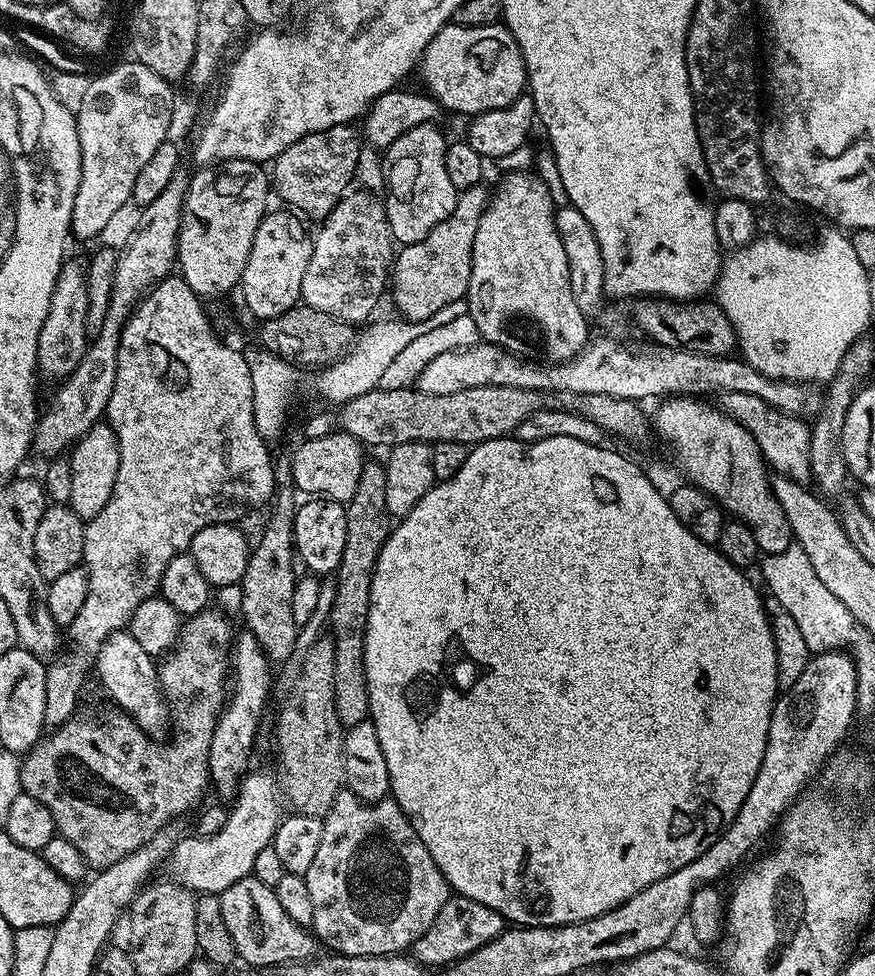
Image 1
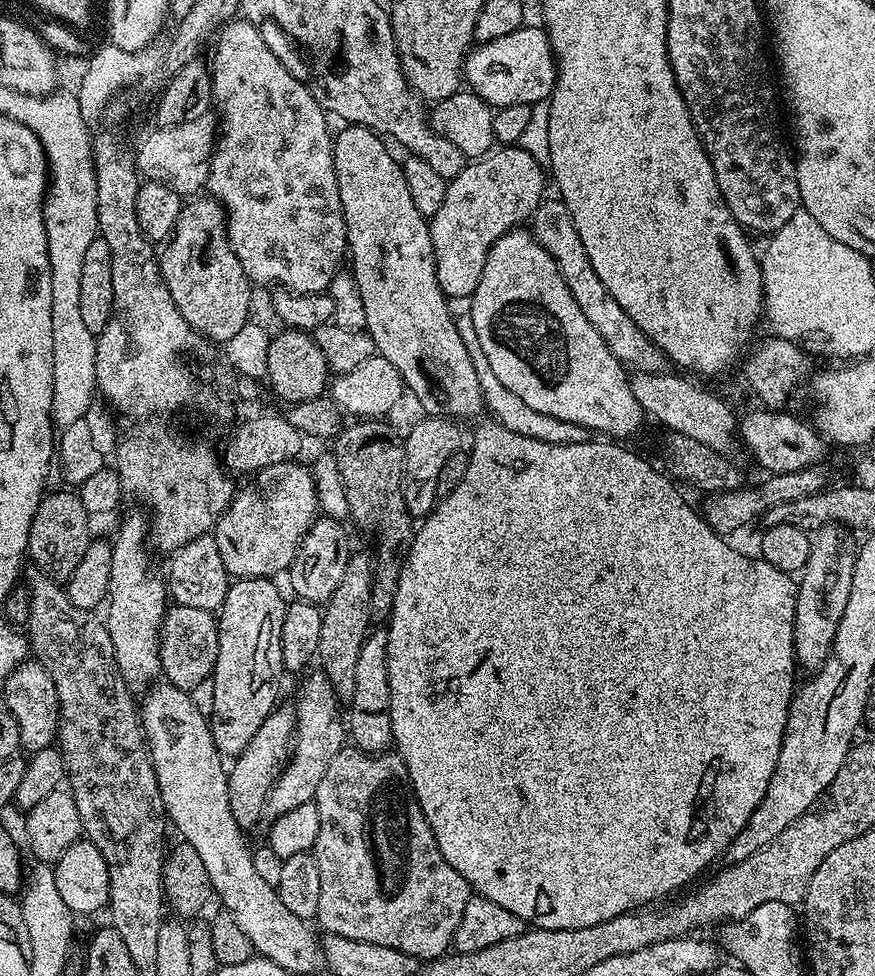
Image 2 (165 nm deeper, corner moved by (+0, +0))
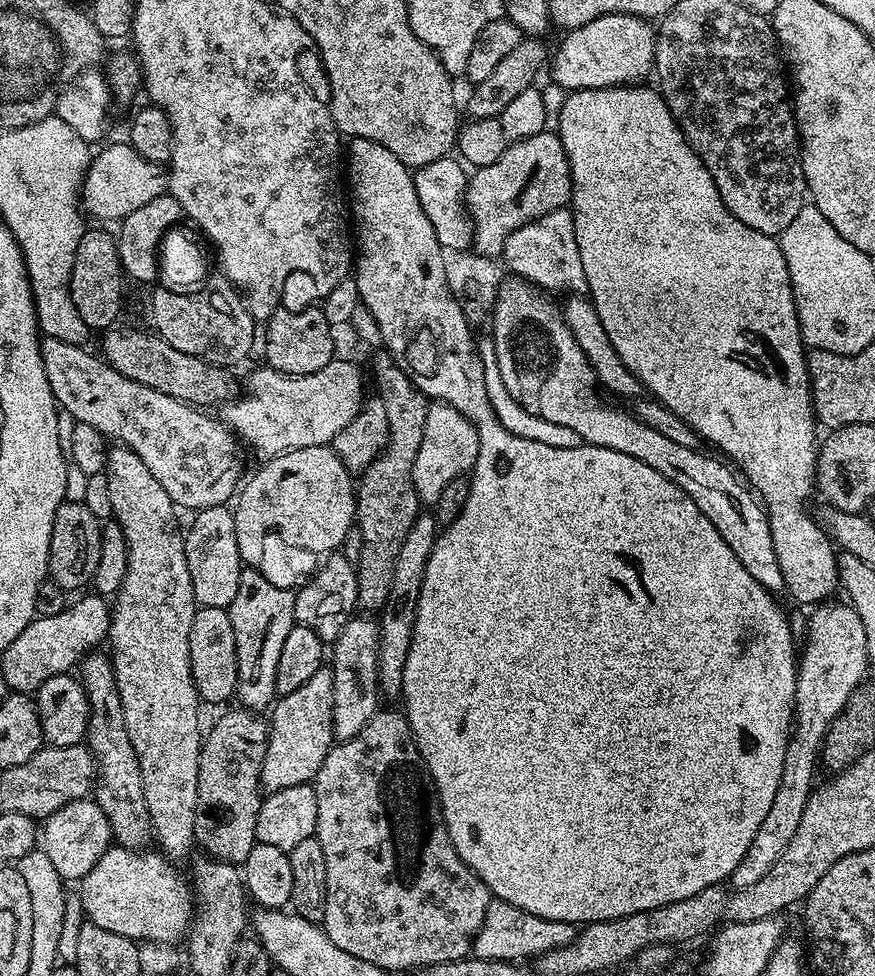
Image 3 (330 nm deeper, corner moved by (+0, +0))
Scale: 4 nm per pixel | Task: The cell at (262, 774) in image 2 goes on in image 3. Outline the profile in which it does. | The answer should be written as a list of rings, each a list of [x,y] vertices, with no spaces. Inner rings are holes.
[[[325,666],[312,675],[306,683],[298,686],[294,694],[279,697],[271,705],[272,720],[268,729],[268,744],[265,746],[265,760],[262,762],[260,783],[265,793],[286,790],[286,786],[302,786],[315,781],[318,770],[322,770],[322,762],[326,762],[326,754],[334,747],[334,682],[331,667]]]

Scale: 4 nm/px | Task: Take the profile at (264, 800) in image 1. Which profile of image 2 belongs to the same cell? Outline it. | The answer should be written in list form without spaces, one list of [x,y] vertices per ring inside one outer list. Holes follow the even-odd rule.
[[[322,670],[315,671],[309,671],[303,677],[305,680],[300,688],[300,697],[294,701],[296,727],[294,739],[290,744],[290,755],[268,795],[266,812],[272,818],[286,814],[286,810],[294,810],[294,806],[313,803],[318,782],[322,782],[322,774],[326,774],[326,766],[330,766],[332,758],[339,754],[346,744],[346,724],[342,719],[341,705],[340,708],[336,705],[336,690],[328,675]]]

